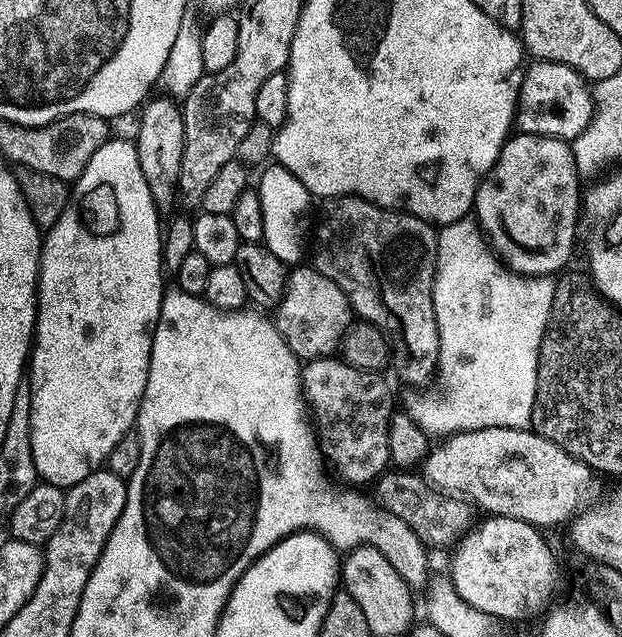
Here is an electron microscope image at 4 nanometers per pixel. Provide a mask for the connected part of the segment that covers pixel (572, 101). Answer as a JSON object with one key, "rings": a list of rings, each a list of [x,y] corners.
{"rings":[[[538,60],[523,69],[524,77],[518,80],[518,111],[514,120],[528,134],[553,136],[559,140],[573,141],[588,125],[590,115],[590,90],[580,73],[558,62]]]}

